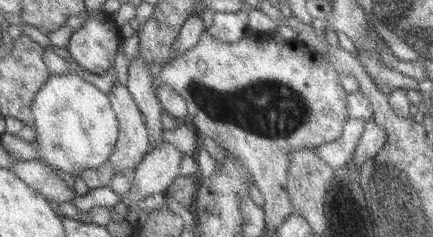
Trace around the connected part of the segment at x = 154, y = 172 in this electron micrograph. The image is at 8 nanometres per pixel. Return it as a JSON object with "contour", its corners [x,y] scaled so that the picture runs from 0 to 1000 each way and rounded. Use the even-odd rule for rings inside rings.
{"contour":[[[386,595],[342,637],[296,738],[303,797],[279,819],[279,861],[309,882],[321,844],[379,810],[395,764],[413,743],[420,650]]]}

